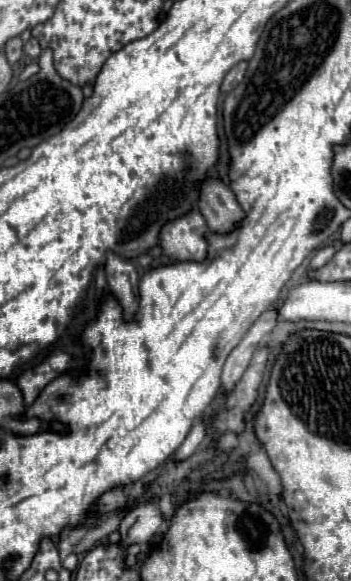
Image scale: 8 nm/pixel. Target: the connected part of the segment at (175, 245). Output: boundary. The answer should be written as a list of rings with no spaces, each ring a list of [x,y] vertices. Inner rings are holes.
[[[190,212],[180,220],[164,226],[160,246],[174,262],[204,262],[208,256],[208,226],[200,212]]]

